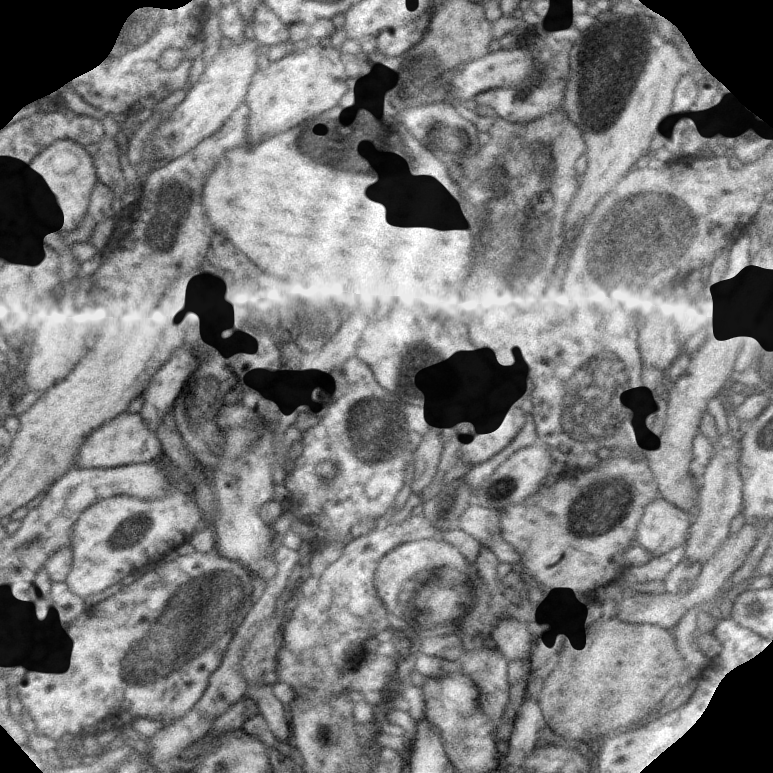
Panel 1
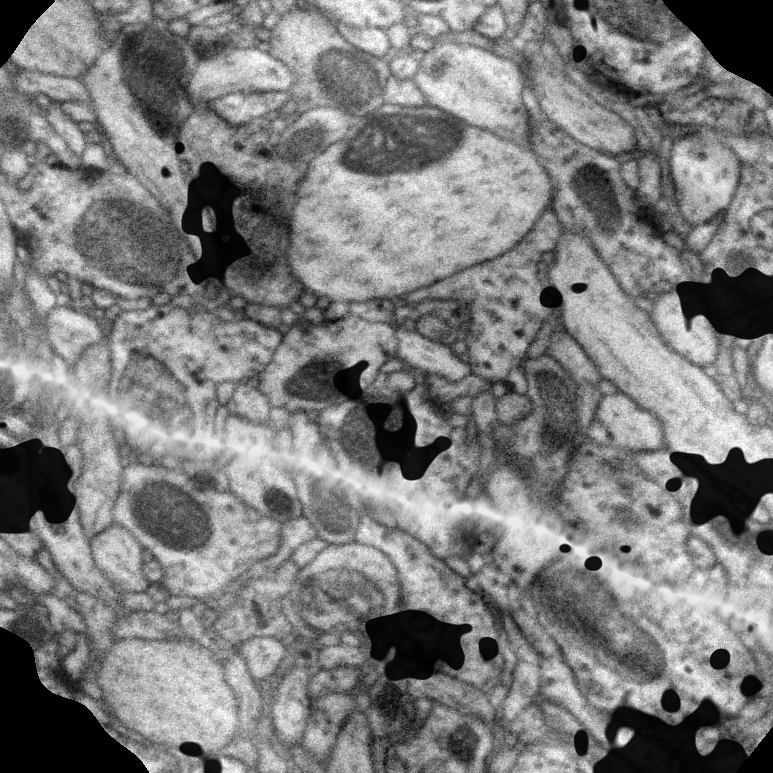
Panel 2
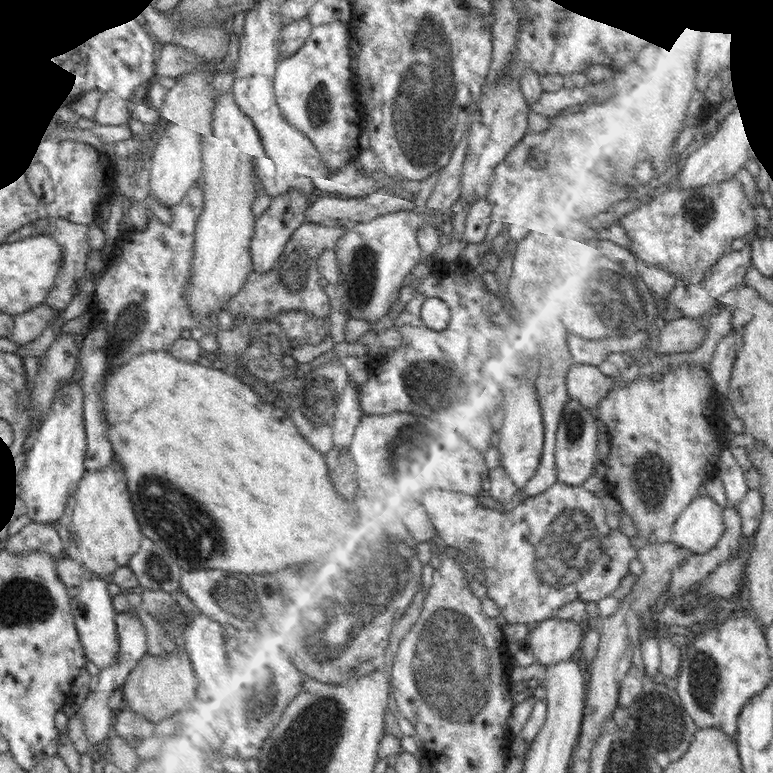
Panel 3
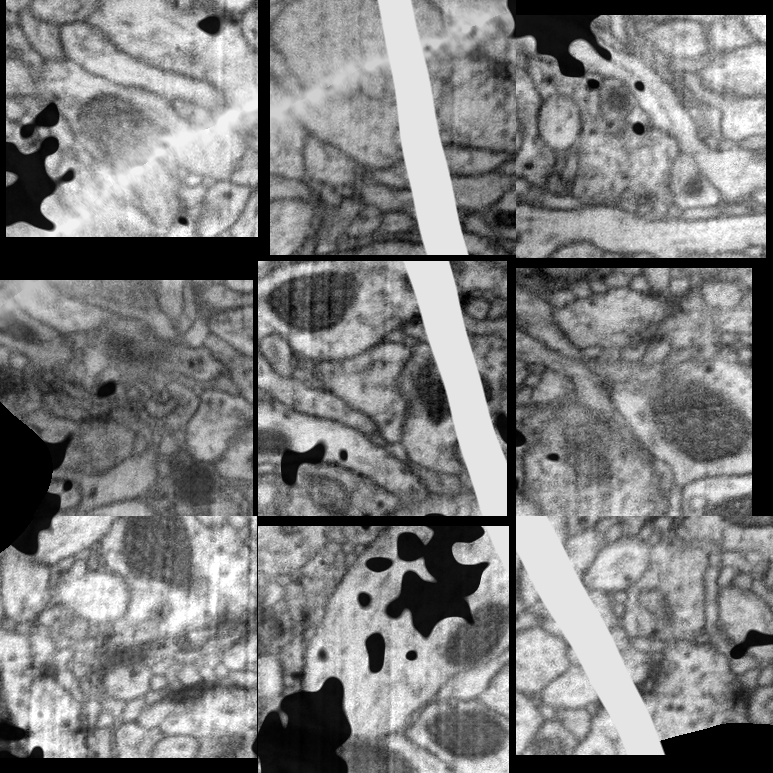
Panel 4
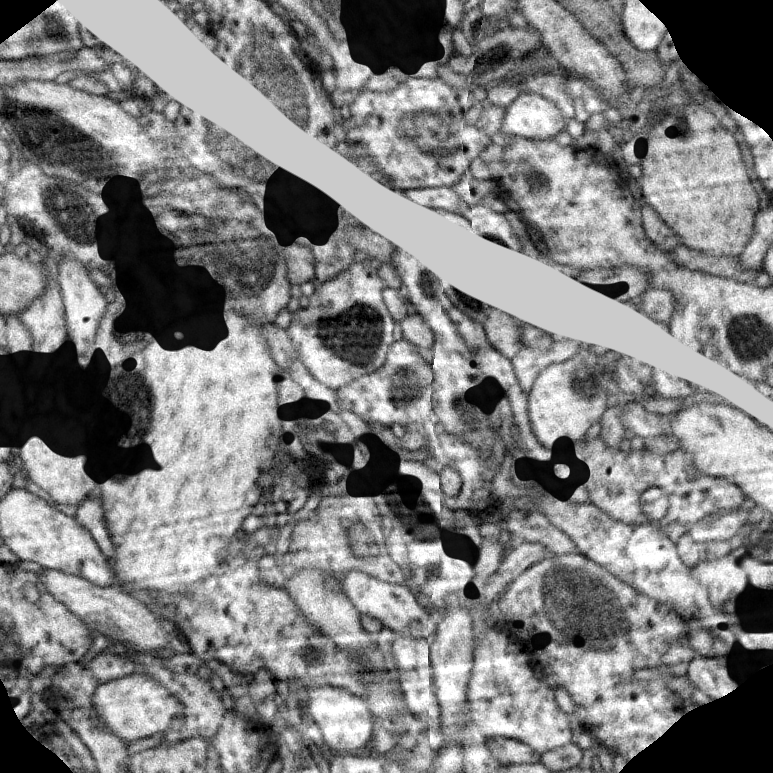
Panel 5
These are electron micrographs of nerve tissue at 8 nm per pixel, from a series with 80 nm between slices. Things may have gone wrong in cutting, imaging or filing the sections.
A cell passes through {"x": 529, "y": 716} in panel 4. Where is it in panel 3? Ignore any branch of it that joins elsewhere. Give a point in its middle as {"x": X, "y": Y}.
{"x": 55, "y": 463}

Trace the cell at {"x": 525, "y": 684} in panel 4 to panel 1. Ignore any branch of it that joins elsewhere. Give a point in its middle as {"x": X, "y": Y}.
{"x": 294, "y": 89}

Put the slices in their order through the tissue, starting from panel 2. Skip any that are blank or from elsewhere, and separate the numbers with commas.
2, 1, 3, 5, 4

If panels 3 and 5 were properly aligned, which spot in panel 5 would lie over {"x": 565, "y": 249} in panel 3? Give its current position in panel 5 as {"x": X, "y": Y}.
{"x": 596, "y": 456}

